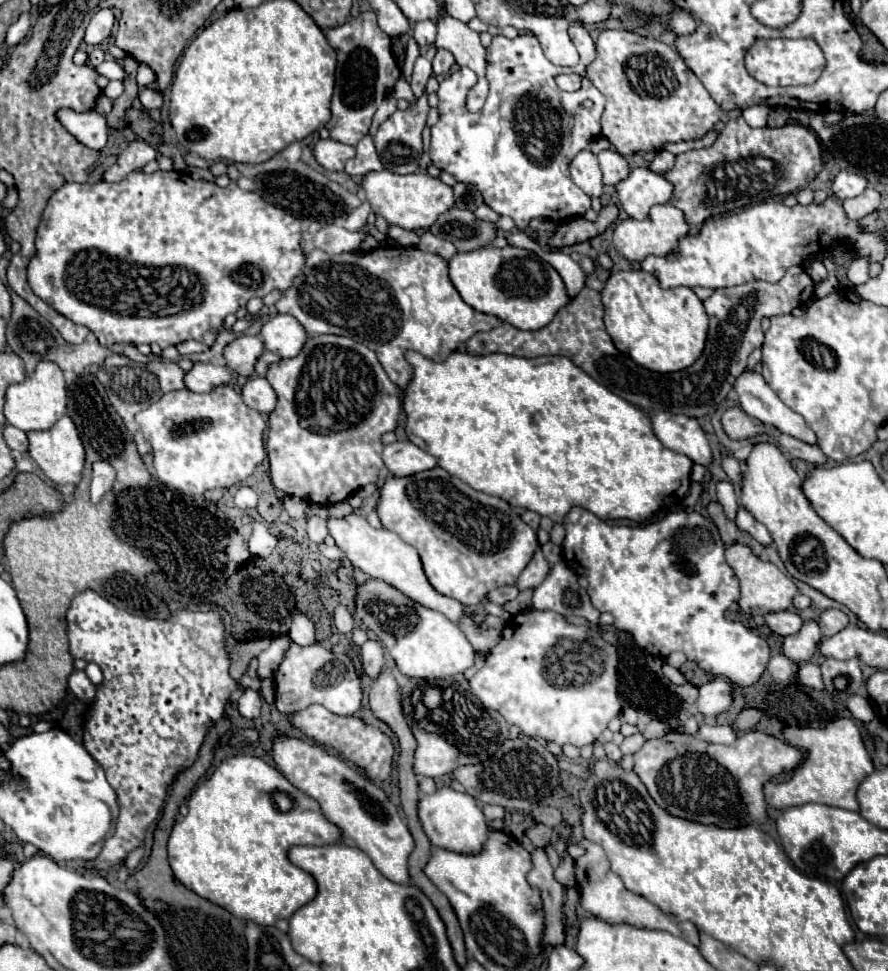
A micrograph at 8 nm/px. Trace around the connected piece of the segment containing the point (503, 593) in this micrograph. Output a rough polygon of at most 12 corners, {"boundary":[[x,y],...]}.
{"boundary":[[515,585],[499,587],[487,597],[493,603],[505,603],[517,599],[519,589]]}

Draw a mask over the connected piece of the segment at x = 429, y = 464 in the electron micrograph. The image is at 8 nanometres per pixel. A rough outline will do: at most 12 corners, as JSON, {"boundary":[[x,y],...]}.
{"boundary":[[411,441],[385,445],[383,463],[395,477],[437,467]]}

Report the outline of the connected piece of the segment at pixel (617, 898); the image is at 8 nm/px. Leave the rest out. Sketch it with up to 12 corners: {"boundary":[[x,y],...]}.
{"boundary":[[583,839],[575,859],[581,907],[607,923],[669,931],[699,947],[691,921],[673,923],[629,893],[605,851]]}

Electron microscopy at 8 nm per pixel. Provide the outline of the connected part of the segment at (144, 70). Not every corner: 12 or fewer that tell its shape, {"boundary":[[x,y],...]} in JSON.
{"boundary":[[141,63],[137,83],[147,87],[155,81],[153,69]]}

